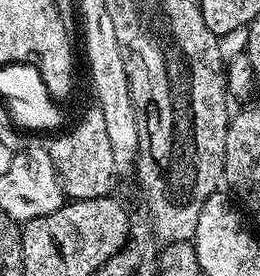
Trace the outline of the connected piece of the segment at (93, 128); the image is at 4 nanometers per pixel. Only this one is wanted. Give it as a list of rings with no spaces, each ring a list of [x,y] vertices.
[[[92,106],[69,132],[66,131],[53,135],[52,144],[47,145],[65,193],[72,200],[89,200],[113,195],[112,187],[116,184],[118,169],[114,162],[114,149],[110,146],[110,137],[106,134],[104,111],[98,106]]]

